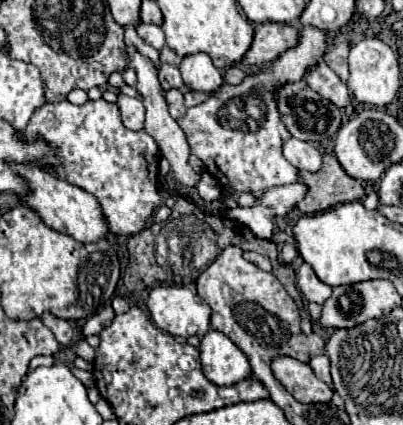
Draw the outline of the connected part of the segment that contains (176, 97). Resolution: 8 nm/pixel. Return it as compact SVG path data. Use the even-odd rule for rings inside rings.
M170 89L170 91L166 91L166 101L168 101L170 115L172 115L174 119L184 117L184 113L186 113L186 105L184 105L184 97L182 97L182 93L180 93L178 89Z

